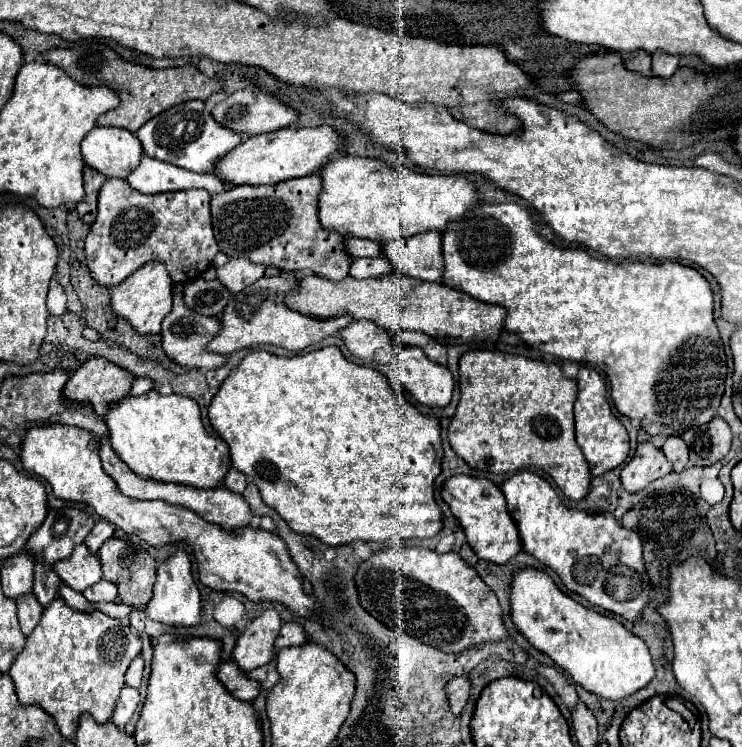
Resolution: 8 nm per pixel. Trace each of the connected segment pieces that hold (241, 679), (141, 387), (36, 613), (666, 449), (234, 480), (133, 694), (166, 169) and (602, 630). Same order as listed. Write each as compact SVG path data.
M234 662L218 664L216 674L218 674L218 680L224 684L224 688L238 700L250 702L260 694L258 684L254 684L254 680L250 680L244 672L240 672Z
M136 378L132 388L130 388L130 392L128 392L128 396L142 396L142 394L150 392L152 388L154 388L152 380L140 380L140 378Z
M32 594L26 596L26 600L22 600L22 604L18 604L18 620L20 620L20 628L26 636L36 628L40 616L42 616L42 606L38 604L38 600Z
M670 436L666 440L666 444L662 446L664 456L674 464L674 472L682 472L688 464L688 446L684 444L682 438L678 436Z
M230 468L230 472L226 474L226 480L224 480L224 484L226 484L226 488L230 488L232 492L238 492L238 494L242 494L242 492L246 490L248 478L246 478L242 472L238 472L238 470Z
M124 686L122 688L122 694L120 694L120 700L116 704L116 710L114 710L114 716L112 716L112 722L122 730L126 726L126 722L132 718L136 706L140 704L140 694L136 688L130 688L130 686Z
M142 156L140 164L126 176L126 182L142 192L142 194L162 194L162 192L176 192L176 190L190 190L190 188L204 188L212 196L218 192L226 192L226 186L214 174L196 174L186 172L174 164L162 164L150 156Z
M532 566L520 568L514 574L508 592L510 592L510 618L516 626L516 630L536 650L550 656L582 688L586 688L586 690L590 690L590 692L594 692L602 698L622 700L622 698L634 694L634 692L638 692L640 688L644 688L654 678L656 672L654 672L654 666L652 666L652 656L650 656L648 646L644 644L644 640L640 640L636 634L626 630L622 626L622 622L618 622L610 616L604 616L604 614L600 614L592 608L586 608L580 602L576 602L574 598L566 596L546 572L542 572L538 568L532 568Z

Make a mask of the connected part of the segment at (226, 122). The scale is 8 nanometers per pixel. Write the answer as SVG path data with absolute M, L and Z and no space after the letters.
M248 86L244 90L238 90L234 94L230 94L226 100L222 100L214 110L212 110L212 116L214 120L220 124L220 126L226 126L228 130L232 132L238 132L238 134L246 134L246 136L254 136L254 134L266 134L266 132L274 132L274 130L282 130L282 128L288 128L296 122L298 114L282 104L278 98L270 96L268 92L260 90L260 88L254 88L254 86Z

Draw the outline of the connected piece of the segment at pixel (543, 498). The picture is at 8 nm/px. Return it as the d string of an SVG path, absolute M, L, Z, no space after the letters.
M520 470L520 472L512 474L508 480L504 480L502 492L508 502L508 512L518 526L522 546L528 554L532 554L542 564L552 568L562 578L564 586L570 592L580 594L590 604L600 606L612 614L618 614L630 622L640 618L644 604L650 600L652 586L650 586L650 580L648 580L648 574L646 574L644 562L642 562L642 542L634 530L626 530L608 512L594 514L594 512L586 512L586 510L568 508L558 498L552 484L530 470Z

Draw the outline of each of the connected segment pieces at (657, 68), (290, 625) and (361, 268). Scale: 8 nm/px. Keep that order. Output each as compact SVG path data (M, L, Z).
M654 54L652 56L652 72L660 78L670 78L678 68L680 58L674 54Z
M286 622L280 630L280 636L276 638L276 644L274 644L274 656L282 650L282 648L288 648L288 646L300 646L306 642L306 636L304 636L304 630L300 624L296 622Z
M376 256L376 258L354 260L348 274L352 278L374 278L374 276L382 276L388 272L392 272L392 268L390 268L390 264L386 264L384 256Z

